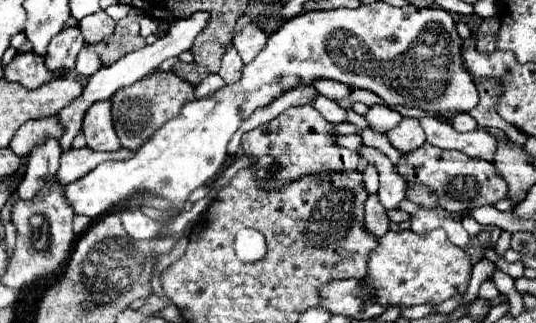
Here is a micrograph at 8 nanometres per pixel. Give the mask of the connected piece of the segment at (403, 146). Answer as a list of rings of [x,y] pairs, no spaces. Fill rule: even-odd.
[[[403,118],[403,122],[391,130],[387,134],[389,142],[393,144],[393,148],[397,148],[399,152],[413,152],[415,148],[419,148],[425,142],[425,134],[419,126],[419,122],[415,118]]]

